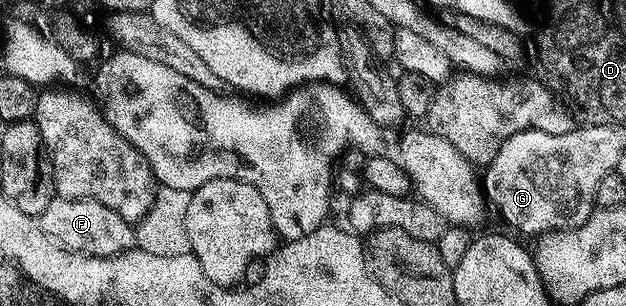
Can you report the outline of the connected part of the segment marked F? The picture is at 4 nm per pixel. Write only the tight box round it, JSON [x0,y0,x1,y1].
[38,195,136,256]

